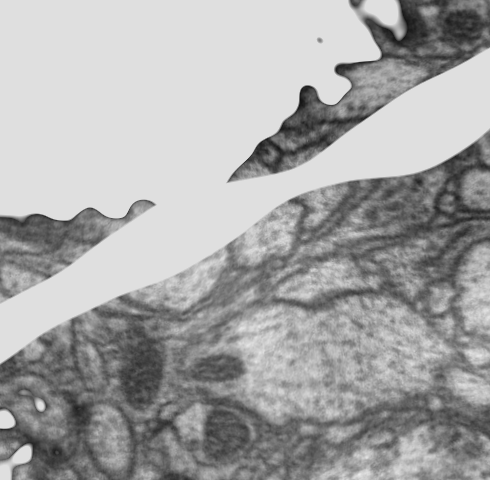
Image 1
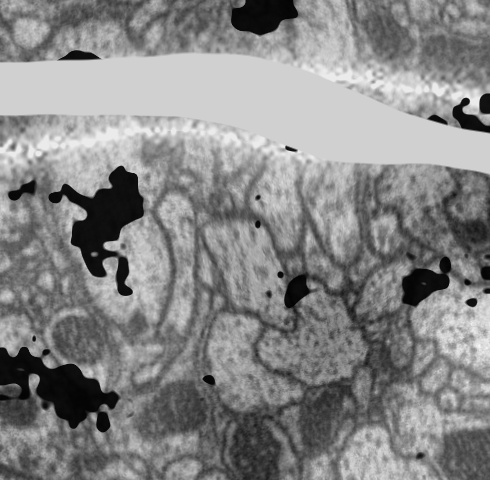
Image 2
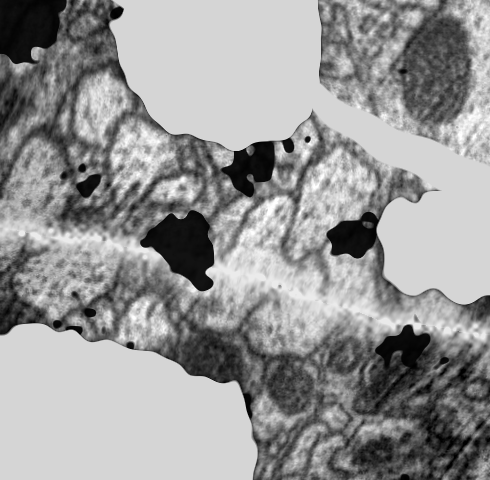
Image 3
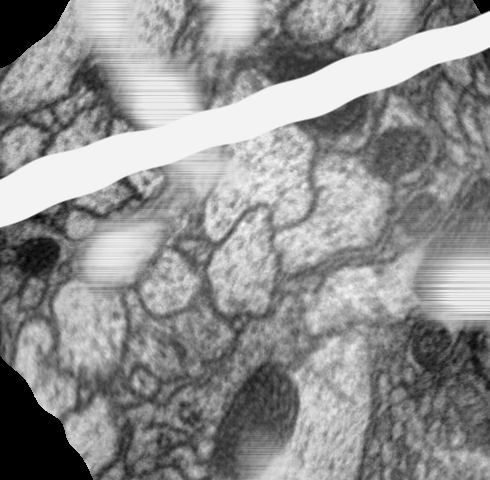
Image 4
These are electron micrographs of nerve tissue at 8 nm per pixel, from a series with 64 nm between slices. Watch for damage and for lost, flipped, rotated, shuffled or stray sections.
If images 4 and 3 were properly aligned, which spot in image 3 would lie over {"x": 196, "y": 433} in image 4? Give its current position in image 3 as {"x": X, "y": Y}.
{"x": 393, "y": 19}

